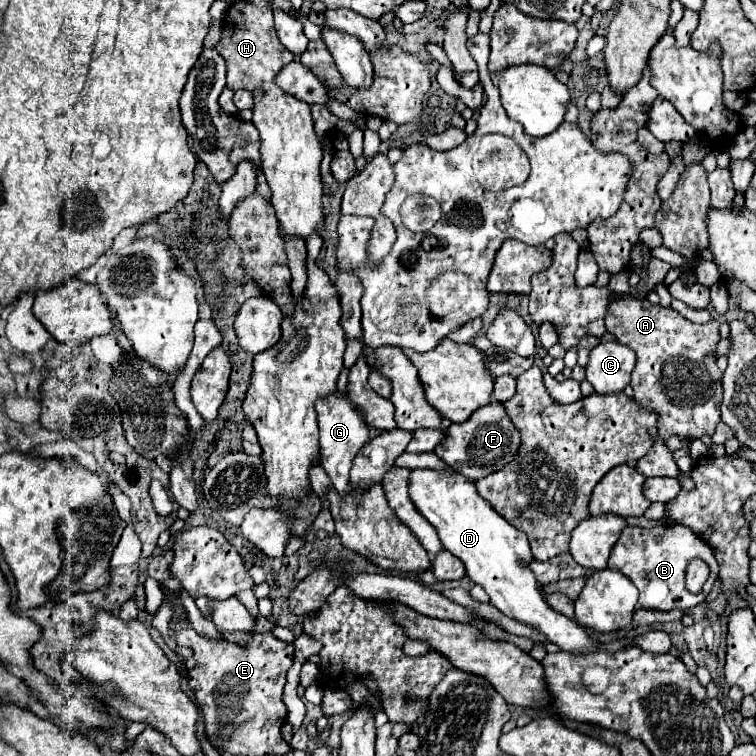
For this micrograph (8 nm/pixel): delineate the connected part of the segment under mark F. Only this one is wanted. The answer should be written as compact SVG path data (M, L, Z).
M493 402L481 410L475 410L475 414L469 416L469 420L465 420L463 424L451 424L451 428L447 430L447 438L441 442L441 446L435 448L435 454L459 474L477 481L497 470L499 464L511 462L517 456L517 448L517 428L507 418L505 408L499 402Z

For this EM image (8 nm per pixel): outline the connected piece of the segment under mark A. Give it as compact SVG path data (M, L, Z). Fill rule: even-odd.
M613 296L613 302L607 308L605 318L607 332L617 336L617 342L629 346L637 354L637 364L631 374L631 388L635 392L635 402L645 410L657 414L659 438L681 436L687 440L701 438L703 434L713 434L715 426L721 420L721 370L717 368L717 342L719 338L719 322L711 320L707 324L693 324L683 318L673 308L663 308L659 304L651 304L647 298L631 298L631 296Z

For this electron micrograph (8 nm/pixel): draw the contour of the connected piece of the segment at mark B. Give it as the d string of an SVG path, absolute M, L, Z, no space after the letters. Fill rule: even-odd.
M657 524L651 530L639 526L635 528L627 526L611 550L609 568L623 572L637 586L639 608L653 608L653 610L687 610L705 602L719 574L719 564L711 548L681 524ZM691 558L701 558L711 568L709 580L705 582L705 588L699 594L691 594L685 590L685 568Z

